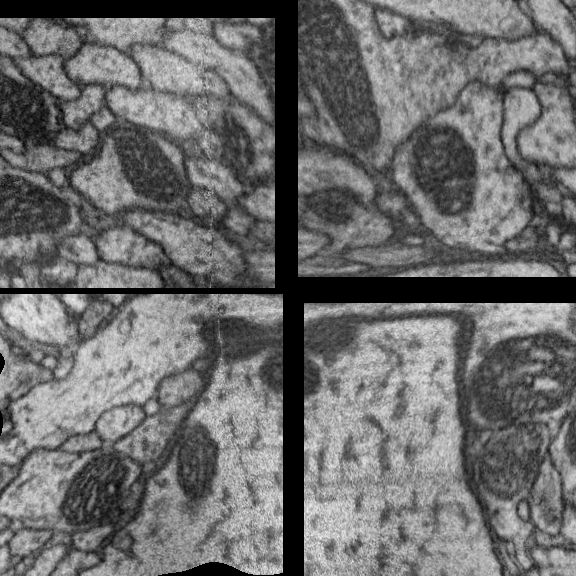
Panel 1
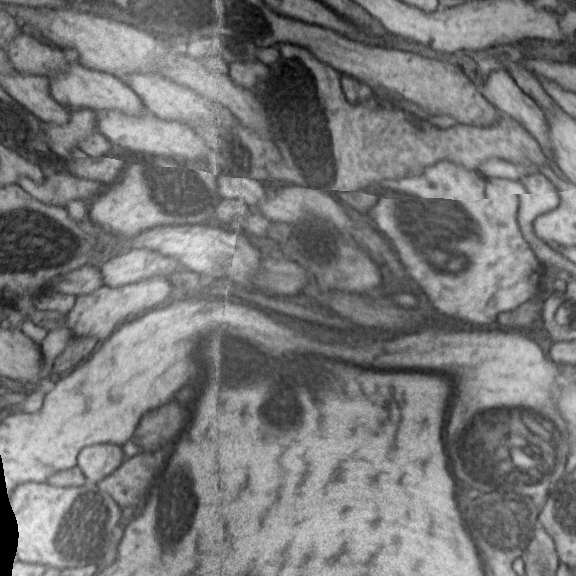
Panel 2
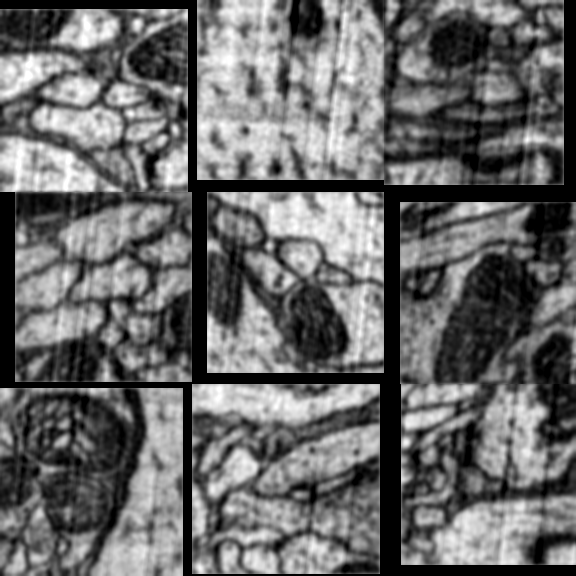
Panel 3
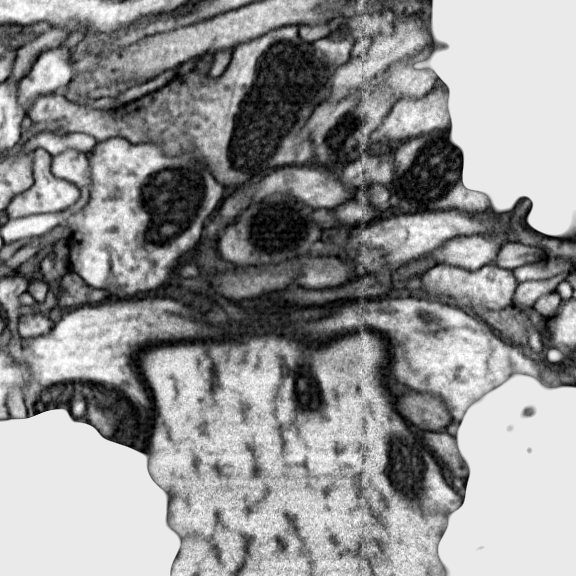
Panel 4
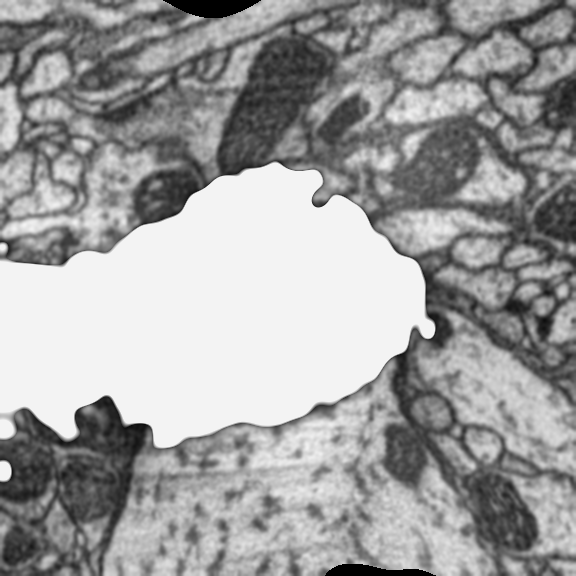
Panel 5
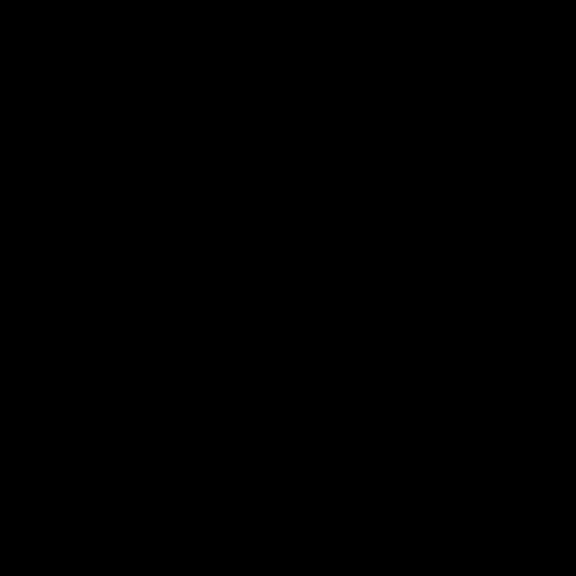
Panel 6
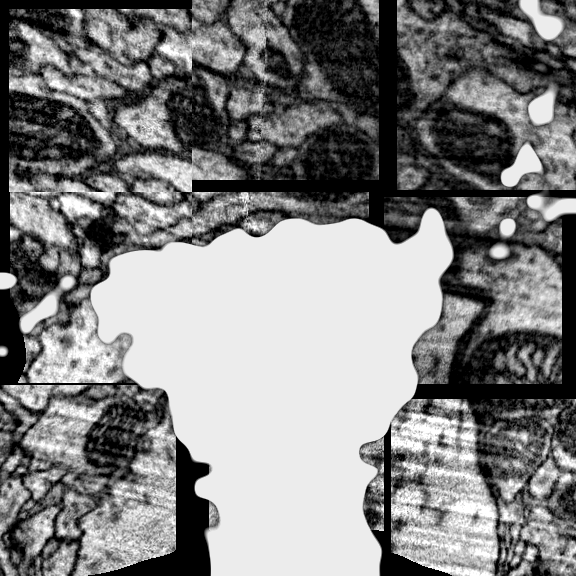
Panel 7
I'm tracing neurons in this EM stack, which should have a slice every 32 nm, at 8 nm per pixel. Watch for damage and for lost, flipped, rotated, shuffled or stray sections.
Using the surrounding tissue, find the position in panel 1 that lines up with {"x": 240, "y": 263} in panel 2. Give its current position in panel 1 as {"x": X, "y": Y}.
{"x": 219, "y": 259}

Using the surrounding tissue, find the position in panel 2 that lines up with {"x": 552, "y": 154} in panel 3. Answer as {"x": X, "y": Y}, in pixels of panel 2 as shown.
{"x": 204, "y": 332}

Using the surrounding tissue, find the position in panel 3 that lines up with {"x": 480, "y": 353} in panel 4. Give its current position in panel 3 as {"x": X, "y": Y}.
{"x": 88, "y": 191}

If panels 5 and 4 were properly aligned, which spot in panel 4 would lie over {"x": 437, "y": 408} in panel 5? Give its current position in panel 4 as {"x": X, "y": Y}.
{"x": 435, "y": 405}

